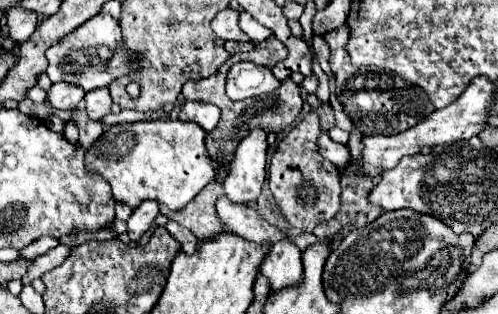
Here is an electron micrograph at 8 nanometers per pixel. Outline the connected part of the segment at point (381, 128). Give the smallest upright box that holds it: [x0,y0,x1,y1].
[324,24,434,136]

